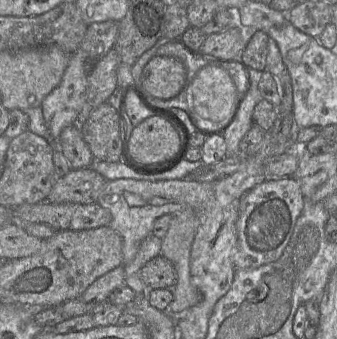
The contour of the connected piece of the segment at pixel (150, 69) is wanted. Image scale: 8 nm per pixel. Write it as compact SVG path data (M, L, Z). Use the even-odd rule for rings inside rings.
M154 56L143 69L139 87L156 100L172 99L182 91L186 79L187 72L181 61L167 56Z

